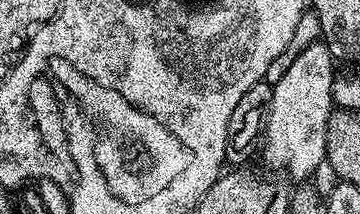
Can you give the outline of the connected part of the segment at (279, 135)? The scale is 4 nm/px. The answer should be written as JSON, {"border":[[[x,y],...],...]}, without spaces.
{"border":[[[322,43],[307,45],[287,65],[287,70],[273,85],[273,99],[265,122],[265,140],[261,145],[261,157],[264,157],[275,169],[284,169],[296,177],[296,182],[308,180],[310,173],[315,173],[327,160],[327,123],[333,112],[333,83],[337,76],[337,62],[327,46]]]}

